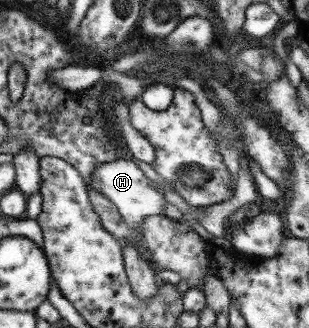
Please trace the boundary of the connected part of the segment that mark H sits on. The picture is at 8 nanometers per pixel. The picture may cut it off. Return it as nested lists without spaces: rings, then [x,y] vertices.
[[[117,159],[113,162],[103,162],[91,172],[91,182],[89,185],[99,191],[101,195],[109,199],[117,209],[122,220],[130,227],[141,225],[146,216],[164,215],[162,211],[165,208],[165,199],[155,189],[155,186],[149,182],[149,178],[143,174],[143,171],[130,160]]]

